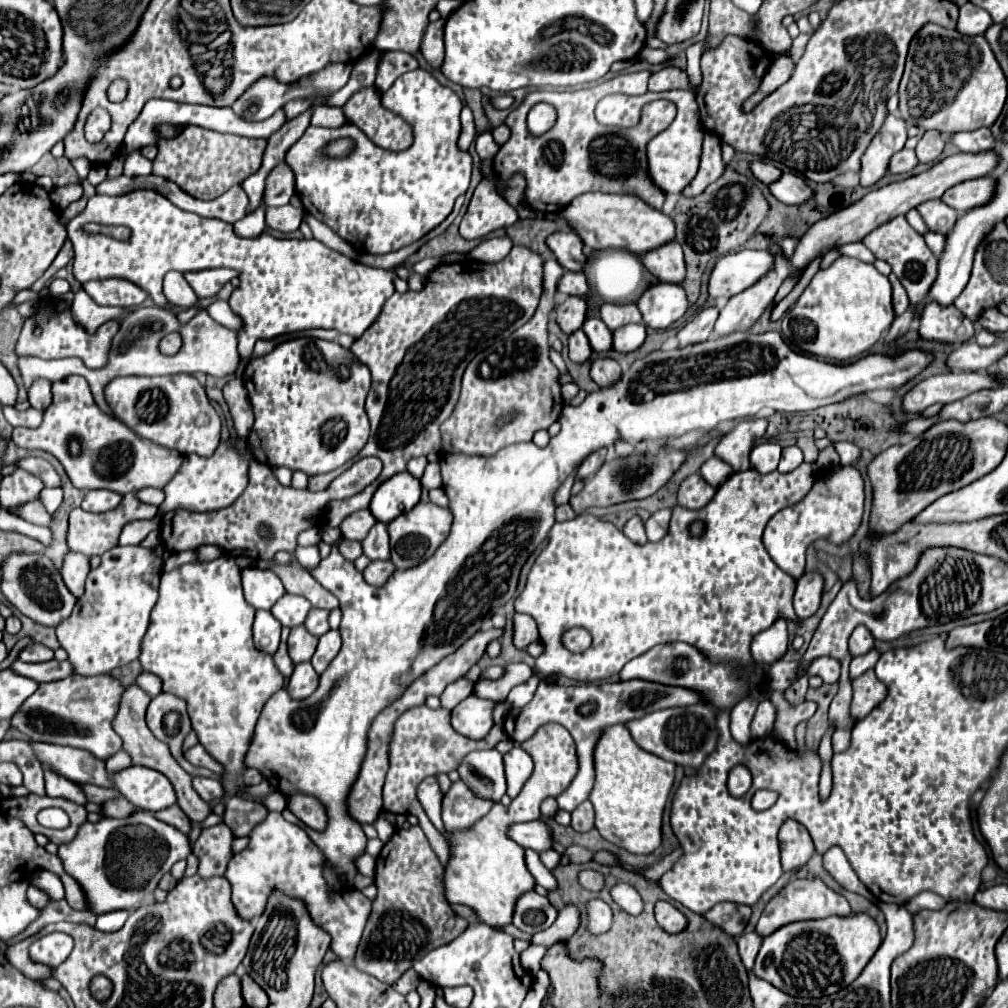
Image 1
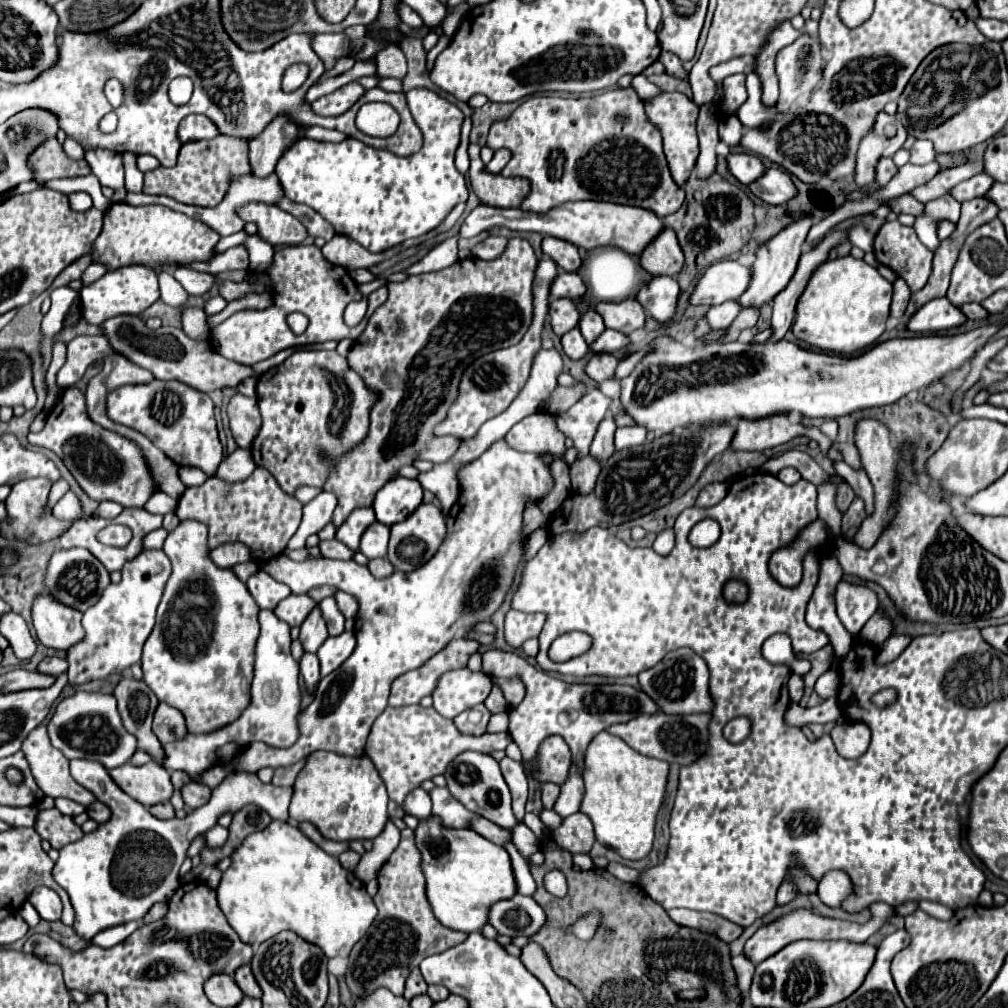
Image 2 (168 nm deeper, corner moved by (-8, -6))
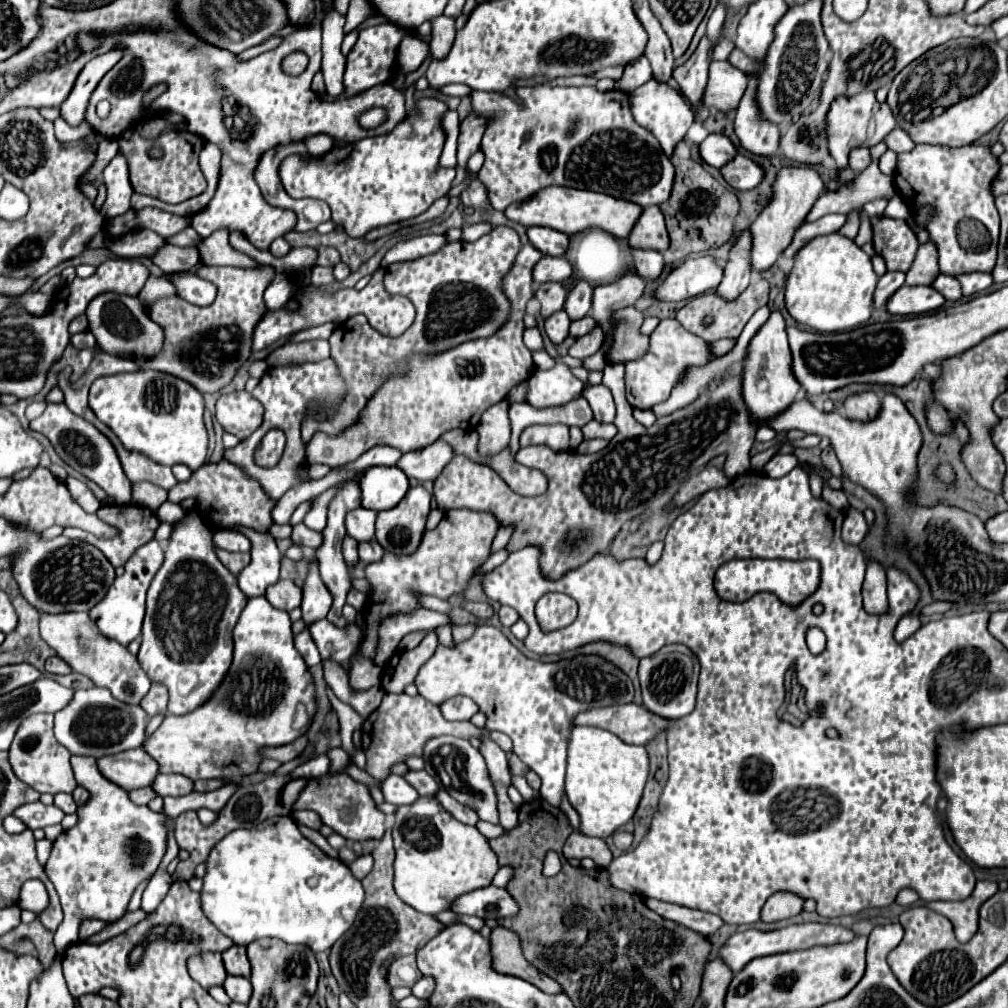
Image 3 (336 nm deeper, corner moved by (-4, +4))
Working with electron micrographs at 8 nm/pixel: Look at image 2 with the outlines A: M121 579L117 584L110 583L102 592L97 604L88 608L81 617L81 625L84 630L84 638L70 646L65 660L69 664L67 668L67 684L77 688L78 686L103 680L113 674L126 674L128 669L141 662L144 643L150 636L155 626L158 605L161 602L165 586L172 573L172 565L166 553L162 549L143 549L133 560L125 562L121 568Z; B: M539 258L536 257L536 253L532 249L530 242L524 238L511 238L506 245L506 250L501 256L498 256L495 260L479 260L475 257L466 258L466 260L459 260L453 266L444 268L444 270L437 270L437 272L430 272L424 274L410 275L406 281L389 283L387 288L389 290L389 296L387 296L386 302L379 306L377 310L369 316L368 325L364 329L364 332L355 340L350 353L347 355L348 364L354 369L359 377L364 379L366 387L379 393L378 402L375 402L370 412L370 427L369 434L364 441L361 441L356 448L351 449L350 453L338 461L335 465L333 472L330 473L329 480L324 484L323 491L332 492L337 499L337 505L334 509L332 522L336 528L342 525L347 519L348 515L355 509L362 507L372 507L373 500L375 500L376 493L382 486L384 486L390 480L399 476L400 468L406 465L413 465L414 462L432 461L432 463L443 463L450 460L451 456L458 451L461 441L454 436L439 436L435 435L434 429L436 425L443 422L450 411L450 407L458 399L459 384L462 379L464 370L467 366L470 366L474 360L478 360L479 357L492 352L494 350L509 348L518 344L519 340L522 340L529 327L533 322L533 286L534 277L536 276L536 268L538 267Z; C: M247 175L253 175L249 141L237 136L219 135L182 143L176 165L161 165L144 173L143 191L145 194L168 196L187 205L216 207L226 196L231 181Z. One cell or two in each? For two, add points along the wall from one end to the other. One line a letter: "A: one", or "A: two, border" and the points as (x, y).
A: one
B: one
C: one

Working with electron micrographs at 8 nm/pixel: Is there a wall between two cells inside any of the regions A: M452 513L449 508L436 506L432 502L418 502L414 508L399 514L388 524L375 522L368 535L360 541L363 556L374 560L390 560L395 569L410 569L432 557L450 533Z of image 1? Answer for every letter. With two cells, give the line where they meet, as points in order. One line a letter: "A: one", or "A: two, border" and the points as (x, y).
A: two, border (387, 524), (386, 533), (389, 542), (389, 558)

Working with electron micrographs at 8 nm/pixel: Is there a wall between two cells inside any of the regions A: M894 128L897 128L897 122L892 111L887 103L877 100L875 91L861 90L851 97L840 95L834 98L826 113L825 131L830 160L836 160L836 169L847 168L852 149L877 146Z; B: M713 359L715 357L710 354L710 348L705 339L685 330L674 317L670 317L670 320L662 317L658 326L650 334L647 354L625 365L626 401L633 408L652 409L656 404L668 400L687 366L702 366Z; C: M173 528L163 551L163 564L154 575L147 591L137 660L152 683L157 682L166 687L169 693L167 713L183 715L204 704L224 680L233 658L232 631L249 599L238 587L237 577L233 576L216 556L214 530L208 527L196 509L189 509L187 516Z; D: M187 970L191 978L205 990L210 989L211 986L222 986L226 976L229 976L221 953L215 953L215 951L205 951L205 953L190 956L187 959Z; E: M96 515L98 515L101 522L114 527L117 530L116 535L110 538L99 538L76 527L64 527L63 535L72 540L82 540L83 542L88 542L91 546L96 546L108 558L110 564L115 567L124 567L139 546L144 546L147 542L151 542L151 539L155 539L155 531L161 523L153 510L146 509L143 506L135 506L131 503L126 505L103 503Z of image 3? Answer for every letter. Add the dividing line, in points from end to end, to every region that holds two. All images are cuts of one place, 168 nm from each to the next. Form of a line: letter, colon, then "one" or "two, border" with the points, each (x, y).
A: one
B: one
C: one
D: one
E: one

